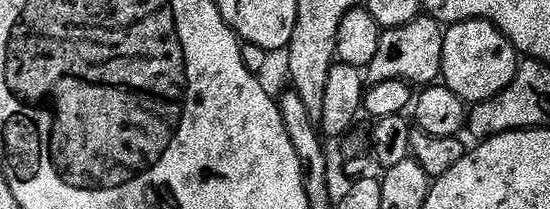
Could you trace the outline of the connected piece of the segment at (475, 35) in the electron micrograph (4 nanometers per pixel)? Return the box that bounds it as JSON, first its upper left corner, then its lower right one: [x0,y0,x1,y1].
[440,20,519,104]

